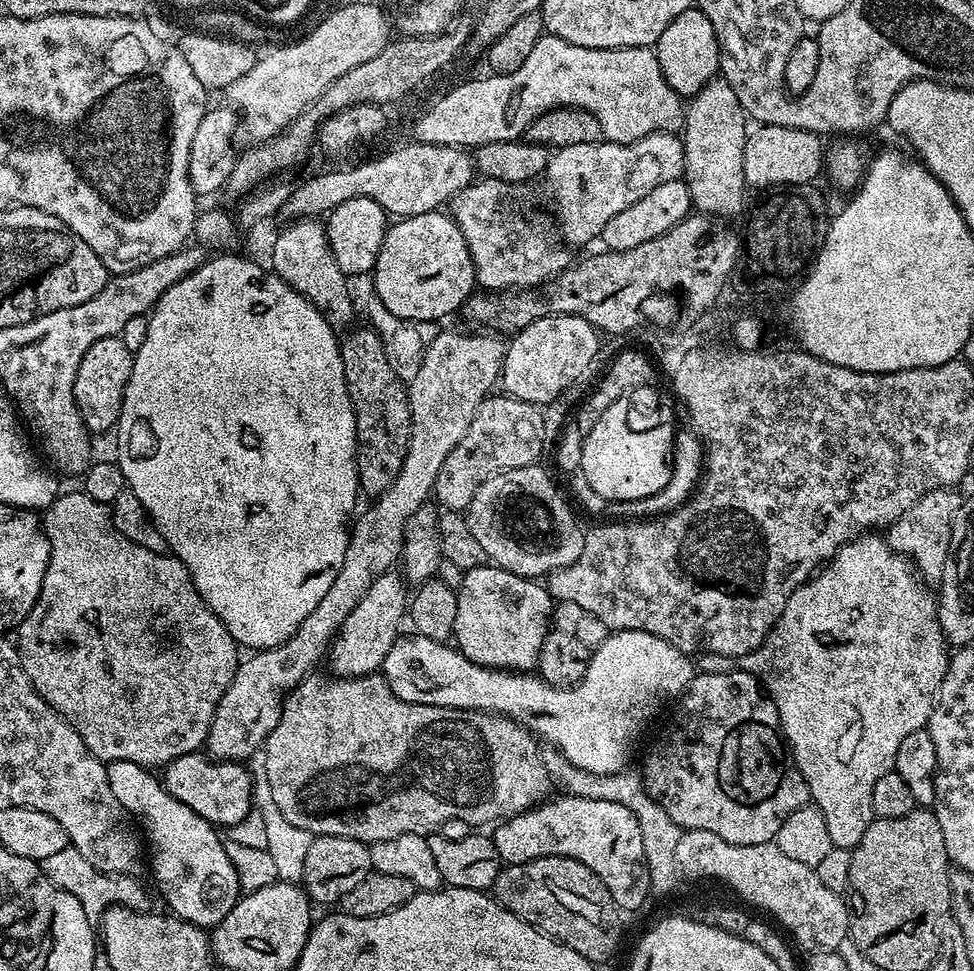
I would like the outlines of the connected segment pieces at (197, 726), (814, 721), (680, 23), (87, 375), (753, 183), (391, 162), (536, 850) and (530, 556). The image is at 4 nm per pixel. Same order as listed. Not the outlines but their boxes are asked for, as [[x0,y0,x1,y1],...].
[[18,490,242,770],[739,535,950,850],[654,6,720,98],[74,336,133,433],[742,124,826,190],[283,143,474,221],[491,794,652,913],[466,463,585,578]]

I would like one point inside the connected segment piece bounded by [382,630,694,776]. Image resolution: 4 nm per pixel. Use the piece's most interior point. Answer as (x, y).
(631, 674)

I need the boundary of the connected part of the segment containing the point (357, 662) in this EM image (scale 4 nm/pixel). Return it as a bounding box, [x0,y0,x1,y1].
[330,571,410,677]

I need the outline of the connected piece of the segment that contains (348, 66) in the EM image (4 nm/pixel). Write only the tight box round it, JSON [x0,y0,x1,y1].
[226,4,390,142]

